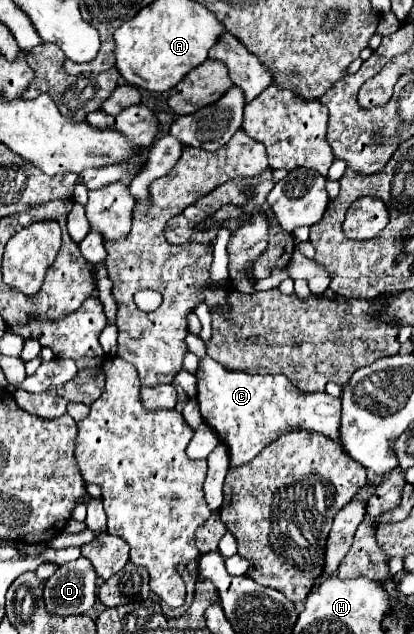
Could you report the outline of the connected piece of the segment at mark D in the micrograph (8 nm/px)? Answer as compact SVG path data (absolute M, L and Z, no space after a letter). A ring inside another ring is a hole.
M84 556L60 566L45 582L42 598L47 610L60 616L86 614L96 600L96 580L94 566Z

